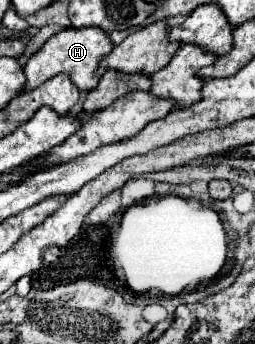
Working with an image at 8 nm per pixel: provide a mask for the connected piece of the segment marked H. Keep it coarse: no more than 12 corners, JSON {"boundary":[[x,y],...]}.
{"boundary":[[101,28],[57,32],[33,54],[23,92],[65,72],[79,92],[103,76]]}

